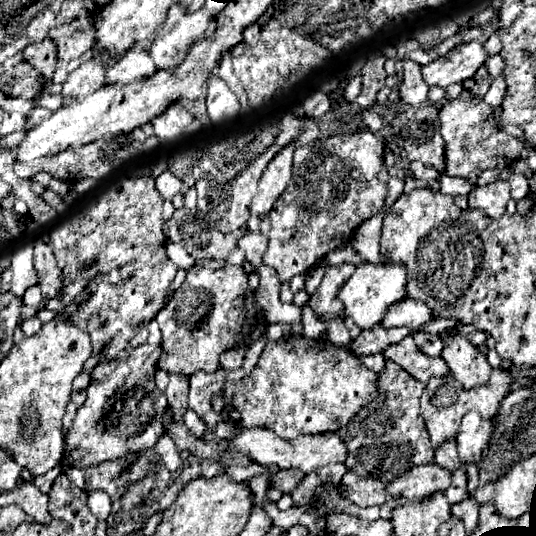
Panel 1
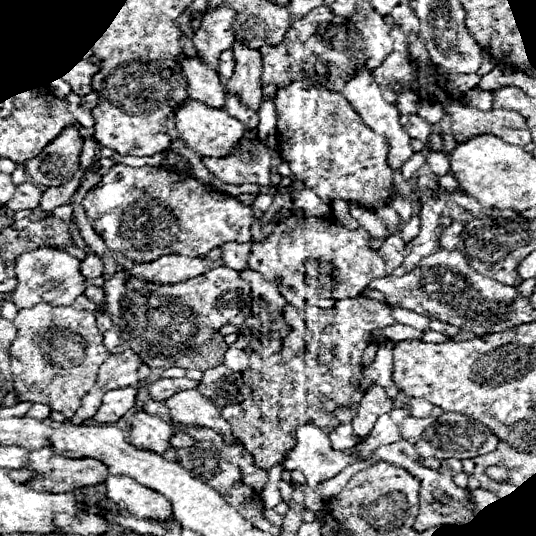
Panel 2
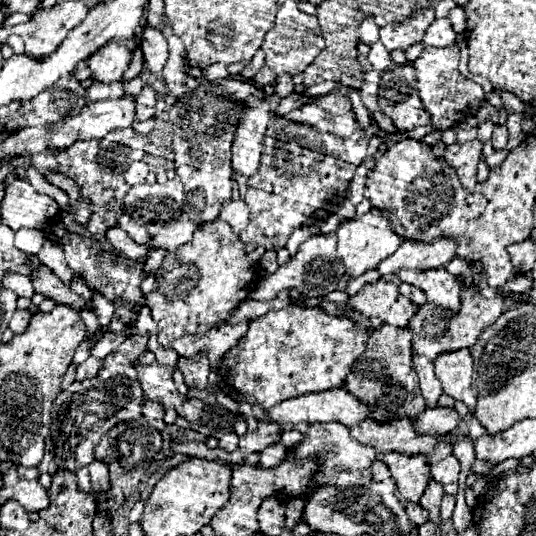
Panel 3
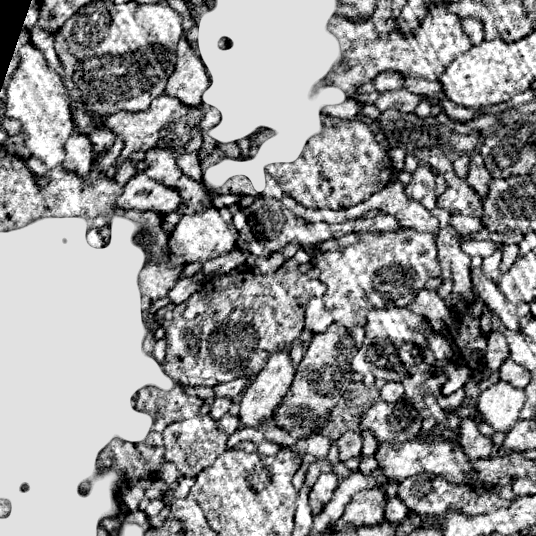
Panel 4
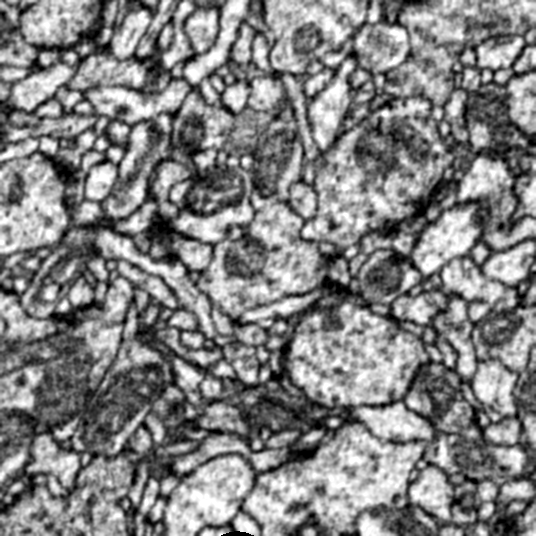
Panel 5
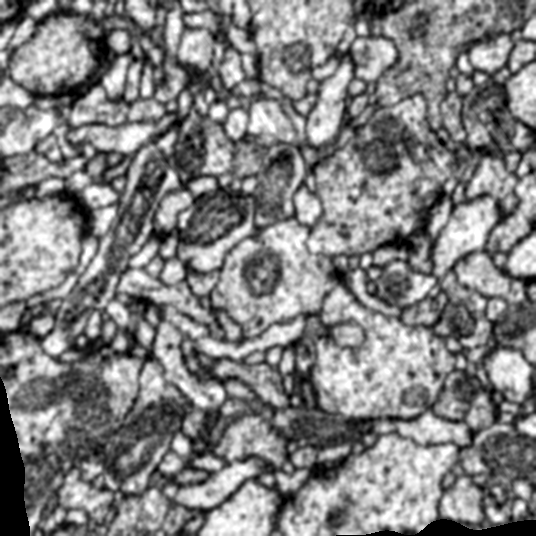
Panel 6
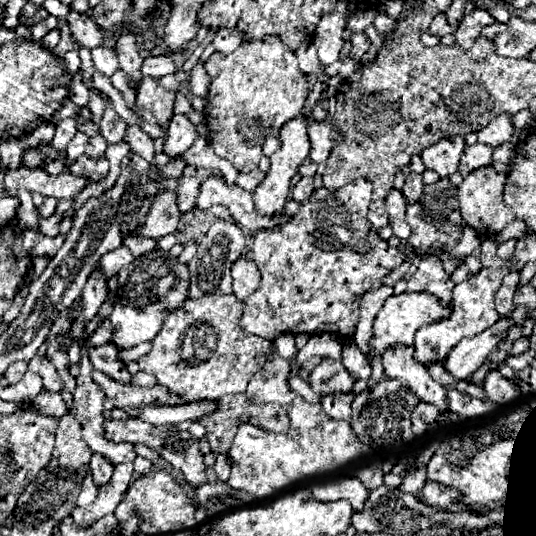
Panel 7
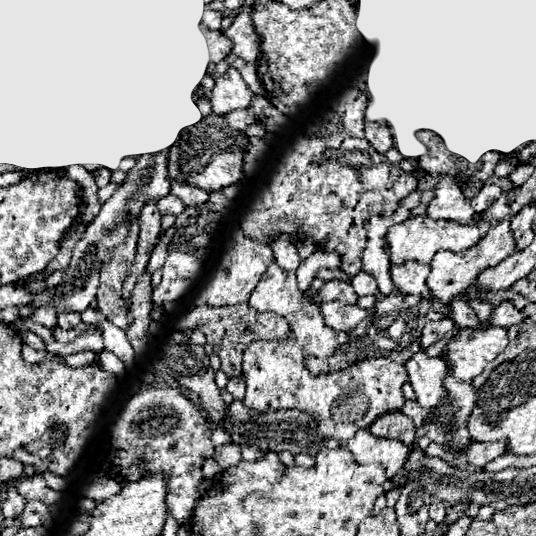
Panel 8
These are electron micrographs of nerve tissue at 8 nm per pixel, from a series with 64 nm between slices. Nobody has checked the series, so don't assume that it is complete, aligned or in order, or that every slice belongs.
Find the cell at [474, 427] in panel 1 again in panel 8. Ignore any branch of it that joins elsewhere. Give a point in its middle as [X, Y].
[428, 375]

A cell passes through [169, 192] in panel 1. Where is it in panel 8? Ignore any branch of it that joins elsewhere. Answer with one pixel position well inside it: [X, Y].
[191, 196]

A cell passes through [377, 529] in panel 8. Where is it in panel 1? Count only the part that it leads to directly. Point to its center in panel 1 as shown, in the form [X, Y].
[416, 527]

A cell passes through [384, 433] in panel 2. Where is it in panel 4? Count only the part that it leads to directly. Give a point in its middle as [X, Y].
[535, 330]

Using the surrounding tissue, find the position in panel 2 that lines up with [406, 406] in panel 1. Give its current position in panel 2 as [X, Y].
[289, 54]

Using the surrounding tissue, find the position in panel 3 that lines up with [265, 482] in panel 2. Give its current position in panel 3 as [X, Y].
[15, 147]

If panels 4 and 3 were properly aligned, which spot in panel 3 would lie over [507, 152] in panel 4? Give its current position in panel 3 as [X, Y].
[132, 440]

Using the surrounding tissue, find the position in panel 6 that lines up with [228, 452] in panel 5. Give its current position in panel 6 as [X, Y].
[257, 474]

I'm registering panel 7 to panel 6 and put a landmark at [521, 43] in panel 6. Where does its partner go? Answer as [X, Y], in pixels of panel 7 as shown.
[475, 145]

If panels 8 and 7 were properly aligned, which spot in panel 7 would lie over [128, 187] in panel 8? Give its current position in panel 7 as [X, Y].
[81, 238]

